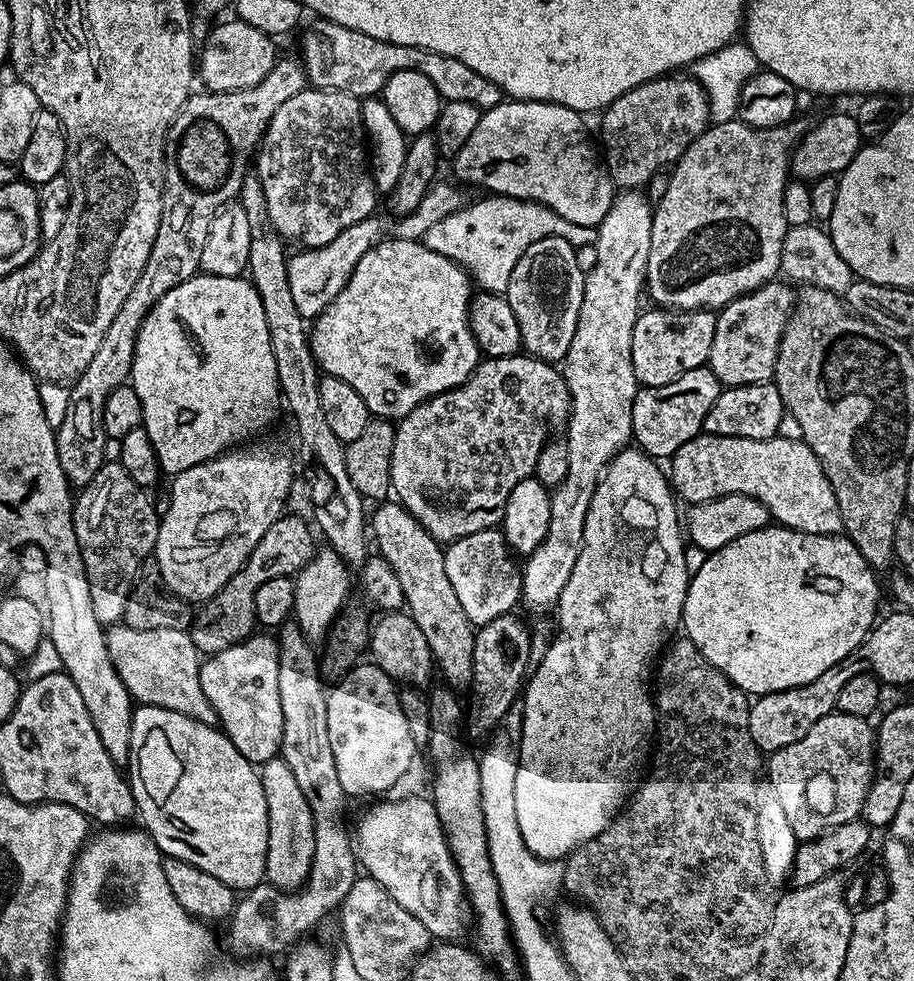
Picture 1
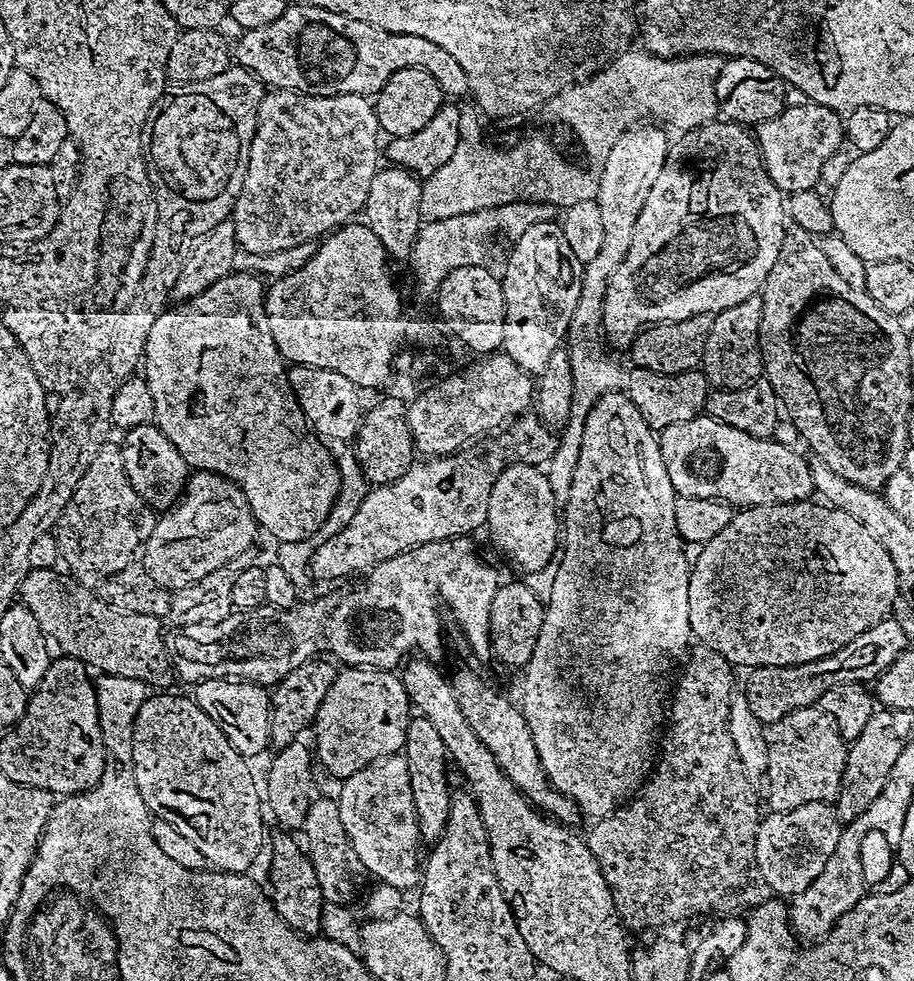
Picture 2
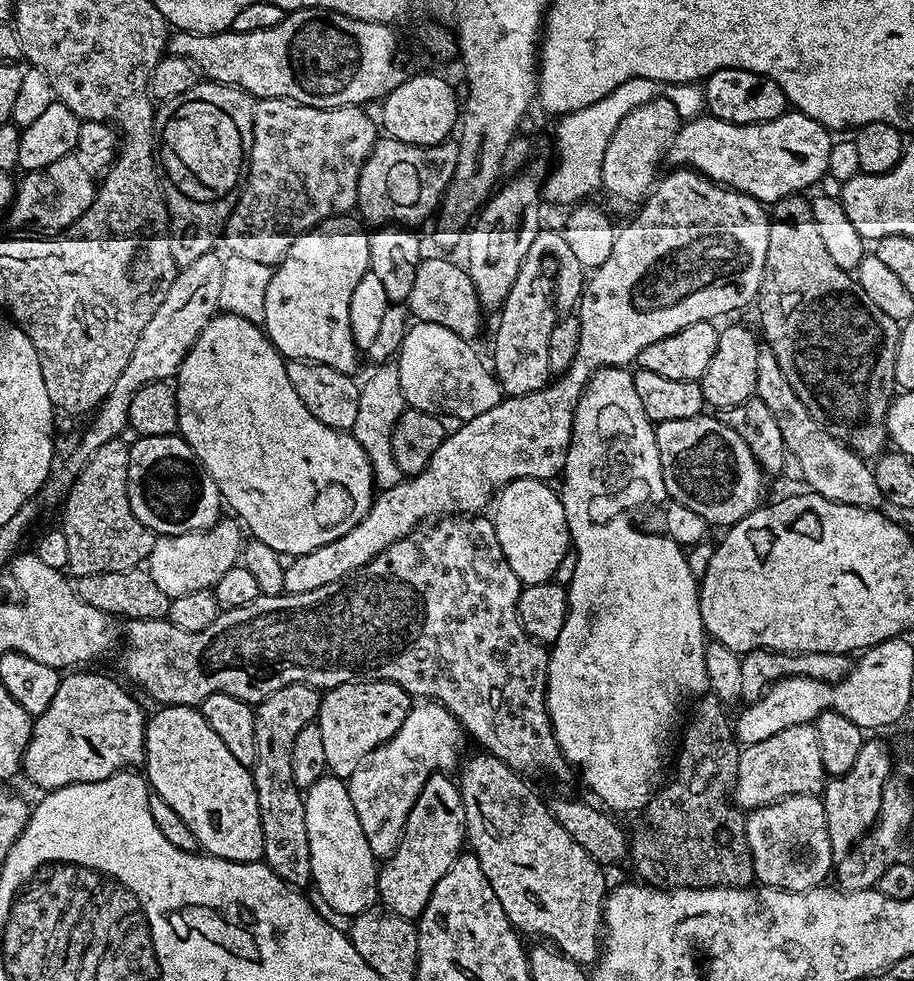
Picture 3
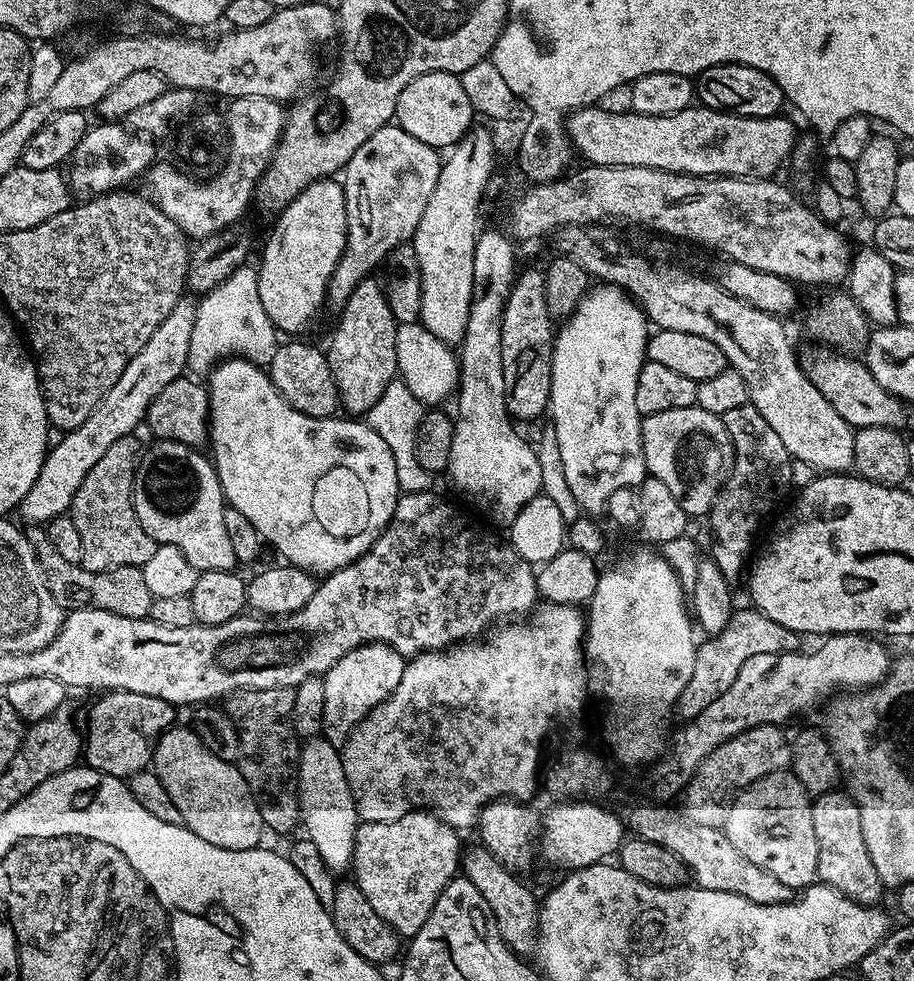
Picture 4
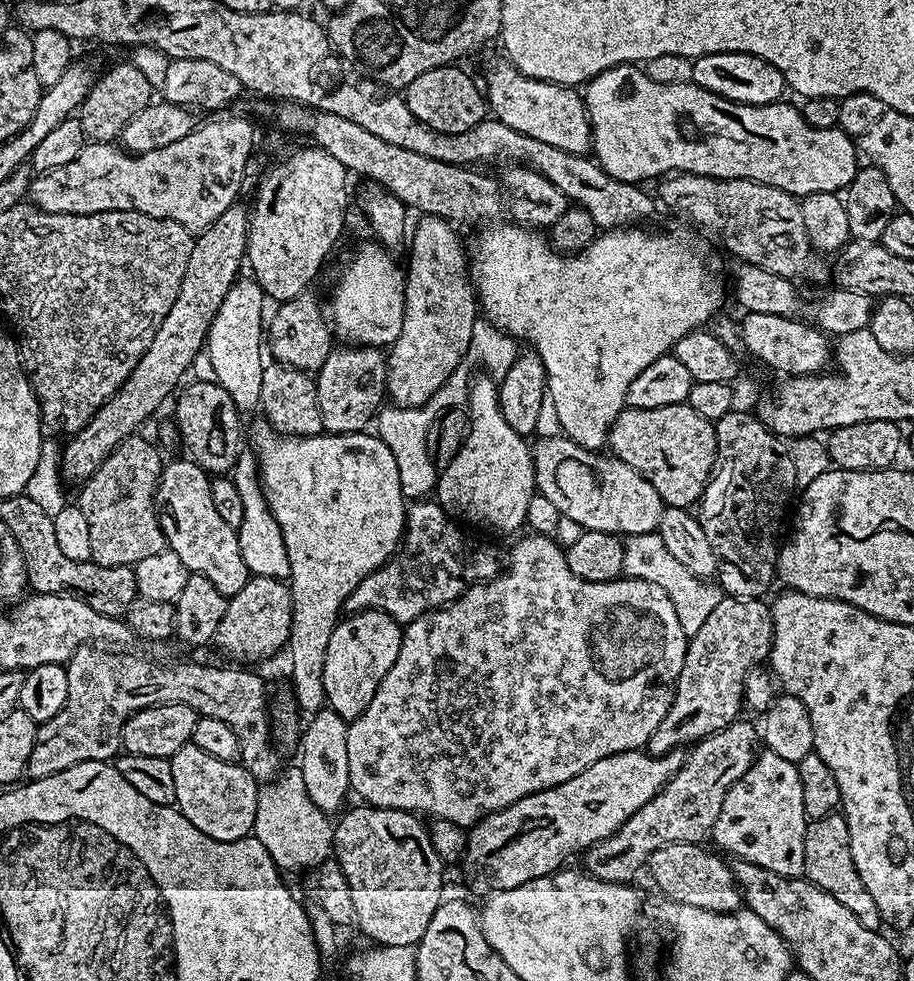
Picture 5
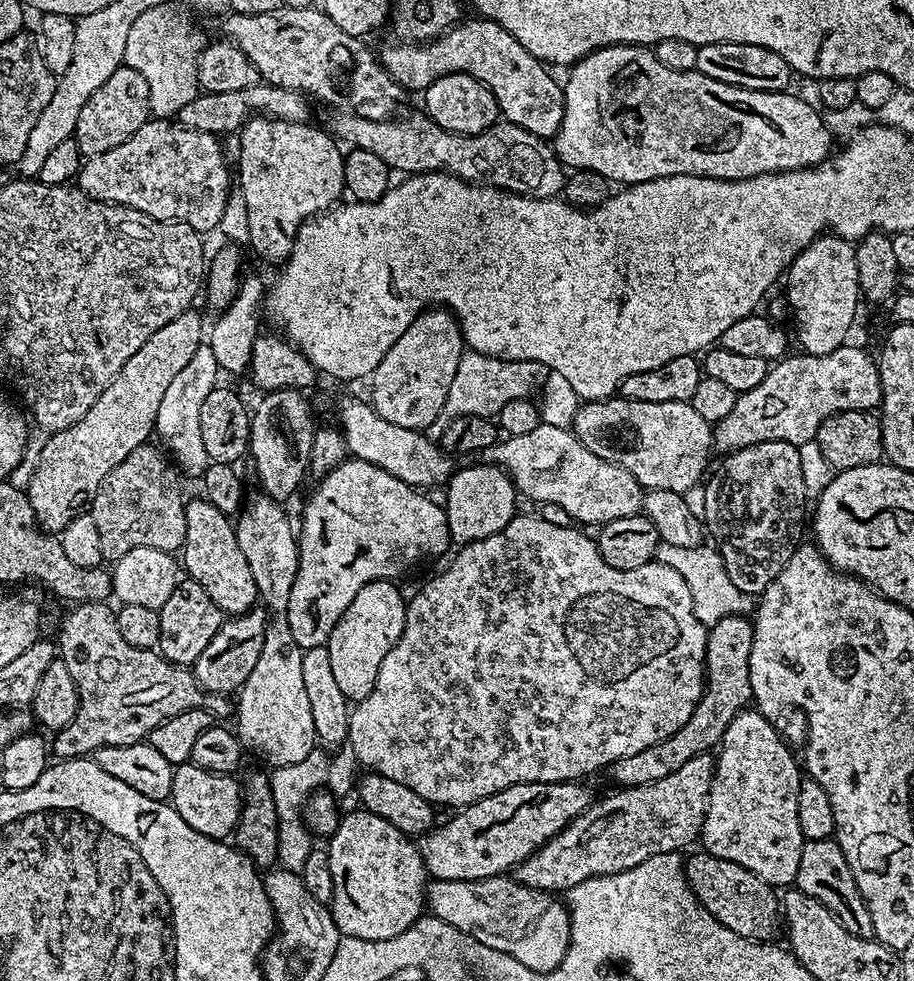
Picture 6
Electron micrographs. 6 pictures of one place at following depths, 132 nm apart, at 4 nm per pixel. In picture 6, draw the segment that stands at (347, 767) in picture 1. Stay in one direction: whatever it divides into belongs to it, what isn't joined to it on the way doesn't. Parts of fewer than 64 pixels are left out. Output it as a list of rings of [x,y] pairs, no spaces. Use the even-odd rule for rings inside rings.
[[[375,580],[362,586],[328,636],[327,647],[334,682],[338,682],[339,689],[349,702],[364,700],[370,690],[374,690],[374,678],[378,678],[382,658],[386,658],[398,638],[402,638],[406,622],[406,596],[396,586],[391,580]]]

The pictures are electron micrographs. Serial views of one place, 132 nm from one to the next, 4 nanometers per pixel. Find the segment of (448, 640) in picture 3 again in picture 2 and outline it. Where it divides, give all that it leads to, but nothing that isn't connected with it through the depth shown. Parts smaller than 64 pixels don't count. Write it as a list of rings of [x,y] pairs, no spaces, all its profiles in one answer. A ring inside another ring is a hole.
[[[468,542],[419,544],[416,548],[409,548],[407,552],[376,565],[345,592],[332,592],[328,597],[320,596],[309,604],[301,603],[288,611],[269,607],[267,610],[241,615],[241,620],[233,619],[227,626],[216,624],[207,629],[208,644],[202,645],[200,652],[181,658],[180,676],[191,682],[244,680],[248,684],[276,686],[297,671],[296,663],[304,664],[314,659],[319,652],[324,656],[333,656],[338,663],[344,664],[340,666],[352,670],[399,669],[415,653],[412,652],[415,648],[420,651],[417,653],[421,657],[436,662],[444,648],[444,624],[440,621],[440,607],[443,604],[456,619],[457,626],[464,631],[469,646],[478,655],[487,657],[491,637],[490,608],[494,606],[496,589],[502,580],[496,577],[495,570],[478,553],[472,552],[470,545],[464,543]]]

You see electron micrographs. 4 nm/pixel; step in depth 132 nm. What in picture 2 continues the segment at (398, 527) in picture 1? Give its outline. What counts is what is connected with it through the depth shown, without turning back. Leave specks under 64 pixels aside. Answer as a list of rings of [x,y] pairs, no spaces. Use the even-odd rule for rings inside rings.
[[[460,668],[451,673],[454,698],[458,698],[458,706],[462,710],[462,718],[470,722],[470,730],[486,742],[486,750],[494,754],[494,762],[514,782],[514,786],[528,799],[533,808],[539,810],[545,817],[559,822],[564,826],[576,826],[582,819],[582,813],[568,796],[563,796],[554,785],[548,781],[546,770],[538,758],[538,746],[534,746],[534,738],[528,729],[528,723],[523,711],[516,708],[504,696],[499,696],[478,673],[472,668]]]

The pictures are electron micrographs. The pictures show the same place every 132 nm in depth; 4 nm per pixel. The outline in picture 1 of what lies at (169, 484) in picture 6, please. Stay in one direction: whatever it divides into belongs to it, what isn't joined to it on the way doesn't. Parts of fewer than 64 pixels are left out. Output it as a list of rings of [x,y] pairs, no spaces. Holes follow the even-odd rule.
[[[105,462],[98,474],[86,487],[79,489],[72,506],[72,525],[78,538],[78,550],[82,550],[82,562],[86,570],[86,578],[90,582],[90,598],[101,613],[120,612],[128,600],[128,587],[140,568],[144,559],[151,557],[156,550],[156,539],[160,529],[161,513],[156,512],[149,493],[126,474],[126,470],[118,462]]]

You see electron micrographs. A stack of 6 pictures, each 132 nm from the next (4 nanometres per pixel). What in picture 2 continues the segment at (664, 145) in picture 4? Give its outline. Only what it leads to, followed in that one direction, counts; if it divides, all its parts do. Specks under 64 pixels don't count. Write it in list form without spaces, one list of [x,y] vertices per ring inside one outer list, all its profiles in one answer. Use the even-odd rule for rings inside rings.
[[[800,103],[804,104],[796,104],[793,108],[792,105],[785,107],[780,115],[759,125],[754,132],[756,143],[760,146],[760,157],[764,160],[766,174],[770,174],[774,186],[778,186],[778,190],[782,194],[813,191],[821,183],[822,166],[826,166],[826,162],[830,162],[830,158],[836,152],[841,151],[846,140],[846,124],[841,113],[821,104]]]

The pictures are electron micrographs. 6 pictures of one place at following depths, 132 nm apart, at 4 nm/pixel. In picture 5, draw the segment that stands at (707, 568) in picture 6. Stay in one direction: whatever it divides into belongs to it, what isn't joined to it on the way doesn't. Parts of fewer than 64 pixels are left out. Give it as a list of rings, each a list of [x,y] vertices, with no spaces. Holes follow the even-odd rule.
[[[659,531],[629,535],[624,540],[624,576],[654,582],[654,586],[666,590],[670,602],[674,602],[678,622],[689,637],[694,636],[705,625],[706,618],[713,613],[722,597],[721,589],[715,583],[690,574],[690,570],[686,570],[686,566],[682,566],[682,562],[678,562],[678,558],[674,558],[670,550],[666,550],[666,542],[662,542]]]

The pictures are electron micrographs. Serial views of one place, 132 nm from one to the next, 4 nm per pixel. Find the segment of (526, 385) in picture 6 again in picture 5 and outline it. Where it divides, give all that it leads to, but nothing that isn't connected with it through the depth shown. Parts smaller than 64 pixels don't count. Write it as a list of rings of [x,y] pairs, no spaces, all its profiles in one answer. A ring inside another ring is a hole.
[[[477,318],[474,322],[474,334],[470,334],[470,346],[462,362],[458,362],[454,374],[446,378],[444,385],[421,408],[409,408],[396,420],[398,412],[395,407],[381,407],[374,421],[374,432],[382,442],[386,442],[386,446],[393,448],[396,453],[398,482],[402,486],[405,501],[415,502],[421,498],[428,498],[436,491],[437,477],[428,476],[428,472],[433,471],[433,466],[432,459],[428,457],[428,451],[424,445],[430,434],[430,426],[434,426],[434,422],[448,408],[467,405],[468,390],[472,387],[472,381],[477,373],[486,370],[487,375],[493,378],[503,378],[510,370],[510,366],[514,366],[514,362],[520,359],[521,351],[521,345],[516,337],[508,335],[501,328],[495,328],[486,318]]]

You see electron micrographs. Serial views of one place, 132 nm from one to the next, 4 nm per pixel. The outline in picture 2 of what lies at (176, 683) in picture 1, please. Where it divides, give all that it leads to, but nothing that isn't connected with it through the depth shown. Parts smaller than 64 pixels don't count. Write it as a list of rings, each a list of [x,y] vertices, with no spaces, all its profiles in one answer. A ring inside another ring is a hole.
[[[33,568],[22,589],[23,603],[38,618],[45,637],[56,639],[61,653],[75,656],[93,669],[96,667],[97,673],[134,678],[155,686],[168,672],[168,648],[160,629],[161,617],[122,612],[93,589],[83,588],[71,578],[63,580],[57,572],[51,568]]]

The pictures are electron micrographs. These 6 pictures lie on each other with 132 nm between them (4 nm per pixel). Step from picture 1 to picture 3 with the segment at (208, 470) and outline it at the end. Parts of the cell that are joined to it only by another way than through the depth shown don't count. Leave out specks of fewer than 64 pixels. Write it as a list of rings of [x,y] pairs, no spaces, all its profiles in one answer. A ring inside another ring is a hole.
[[[221,518],[213,528],[202,532],[184,532],[180,536],[161,535],[157,539],[156,549],[146,561],[149,574],[154,582],[158,582],[158,590],[170,598],[194,594],[194,590],[209,590],[215,586],[218,578],[222,578],[222,574],[226,574],[226,570],[237,567],[242,551],[242,528],[235,519],[232,520]]]

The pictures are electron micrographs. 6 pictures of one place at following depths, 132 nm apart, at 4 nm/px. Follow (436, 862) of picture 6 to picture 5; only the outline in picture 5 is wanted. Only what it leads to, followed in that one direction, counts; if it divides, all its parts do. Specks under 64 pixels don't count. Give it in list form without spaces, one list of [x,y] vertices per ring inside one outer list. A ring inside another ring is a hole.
[[[683,747],[661,756],[652,756],[647,750],[623,752],[614,754],[610,758],[602,758],[602,762],[594,762],[590,770],[582,770],[570,782],[562,782],[553,788],[543,788],[541,792],[530,794],[510,806],[497,812],[490,812],[483,816],[477,824],[472,825],[468,832],[468,849],[464,851],[462,869],[464,880],[480,895],[487,898],[493,892],[514,890],[514,886],[522,886],[534,878],[550,876],[561,867],[563,860],[568,860],[572,855],[587,852],[590,846],[610,838],[630,814],[638,814],[654,794],[658,794],[682,770],[684,757]]]

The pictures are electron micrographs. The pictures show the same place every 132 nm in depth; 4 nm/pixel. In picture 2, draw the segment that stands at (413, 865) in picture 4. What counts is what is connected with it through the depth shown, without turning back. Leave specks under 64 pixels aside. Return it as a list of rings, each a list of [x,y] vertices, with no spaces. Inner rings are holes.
[[[412,718],[408,722],[408,736],[404,739],[403,751],[408,752],[406,759],[406,782],[412,787],[412,805],[416,808],[418,820],[420,822],[420,835],[425,841],[436,842],[443,836],[448,825],[448,815],[452,805],[453,785],[448,785],[448,764],[450,768],[450,757],[448,747],[442,742],[442,737],[430,722],[423,718]]]

